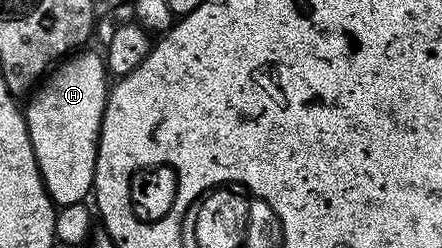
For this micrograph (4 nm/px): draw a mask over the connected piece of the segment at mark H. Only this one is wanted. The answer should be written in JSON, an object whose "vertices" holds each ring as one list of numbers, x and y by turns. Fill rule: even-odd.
{"vertices":[[86,51,63,59,29,97,30,105,24,108,26,129,46,193,58,206,83,203,94,187,98,133,102,130,108,95,108,73,105,59,99,53]]}

